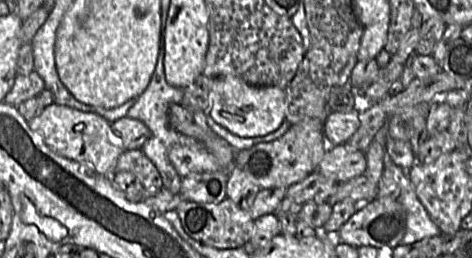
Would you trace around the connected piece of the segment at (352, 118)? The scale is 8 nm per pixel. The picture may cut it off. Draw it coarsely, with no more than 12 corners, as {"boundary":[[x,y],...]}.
{"boundary":[[360,108],[329,112],[323,123],[328,145],[345,144],[360,125]]}

